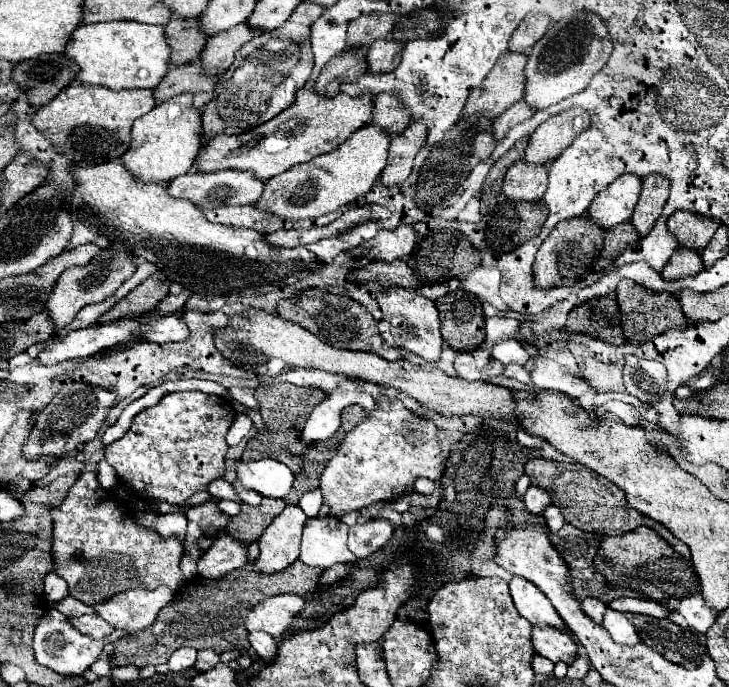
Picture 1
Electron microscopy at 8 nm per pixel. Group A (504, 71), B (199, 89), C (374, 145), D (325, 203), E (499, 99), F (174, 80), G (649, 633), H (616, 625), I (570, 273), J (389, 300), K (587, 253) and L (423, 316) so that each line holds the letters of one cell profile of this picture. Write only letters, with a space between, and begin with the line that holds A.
A E
B F
C D
G
H
I K
J L

